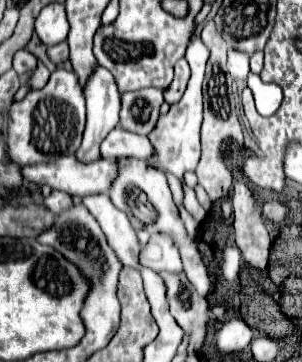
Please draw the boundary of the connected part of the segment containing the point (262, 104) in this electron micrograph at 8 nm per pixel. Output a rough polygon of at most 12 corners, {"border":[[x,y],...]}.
{"border":[[249,74],[261,116],[271,116],[281,104],[281,88]]}

